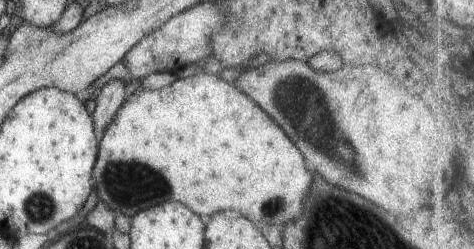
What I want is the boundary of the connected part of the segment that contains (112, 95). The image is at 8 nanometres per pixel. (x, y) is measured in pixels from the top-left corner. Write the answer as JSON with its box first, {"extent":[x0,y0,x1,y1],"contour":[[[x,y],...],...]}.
{"extent":[91,79,125,139],"contour":[[[112,79],[99,88],[95,95],[95,107],[91,112],[93,132],[99,139],[108,123],[113,120],[114,115],[121,104],[125,101],[124,82],[120,79]]]}

